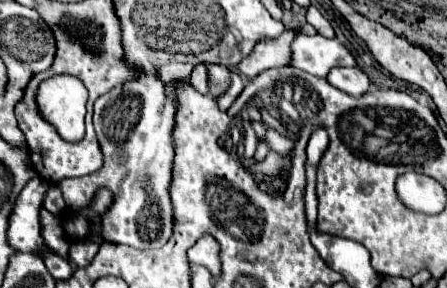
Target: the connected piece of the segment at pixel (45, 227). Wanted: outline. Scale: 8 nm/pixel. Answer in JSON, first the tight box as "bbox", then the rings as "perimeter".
{"bbox":[40,207,70,259],"perimeter":[[[44,207],[40,209],[40,217],[42,217],[42,237],[46,239],[48,247],[52,251],[56,251],[56,255],[60,255],[60,257],[66,259],[70,245],[68,245],[68,239],[64,235],[64,231],[60,229],[58,217],[52,215],[52,213],[48,213]]]}

